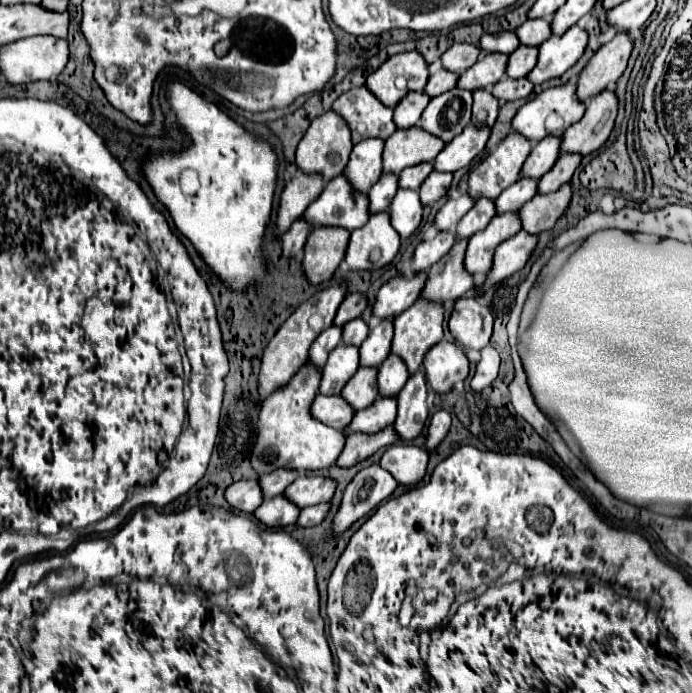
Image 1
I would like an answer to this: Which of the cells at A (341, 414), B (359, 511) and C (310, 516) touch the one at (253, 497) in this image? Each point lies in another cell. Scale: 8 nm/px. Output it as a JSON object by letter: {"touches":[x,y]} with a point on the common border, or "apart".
{"A":"apart","B":"apart","C":"apart"}

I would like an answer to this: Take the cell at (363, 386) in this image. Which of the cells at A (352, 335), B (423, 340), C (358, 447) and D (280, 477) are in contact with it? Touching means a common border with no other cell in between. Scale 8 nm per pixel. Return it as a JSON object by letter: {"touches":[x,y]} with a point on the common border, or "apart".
{"A":"apart","B":"apart","C":"apart","D":"apart"}

